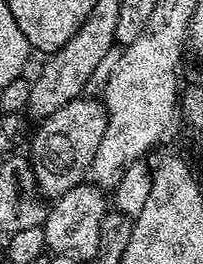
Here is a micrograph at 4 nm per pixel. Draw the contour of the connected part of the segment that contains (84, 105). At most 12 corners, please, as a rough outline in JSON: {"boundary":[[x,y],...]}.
{"boundary":[[95,97],[38,124],[29,158],[54,201],[88,178],[105,137]]}

